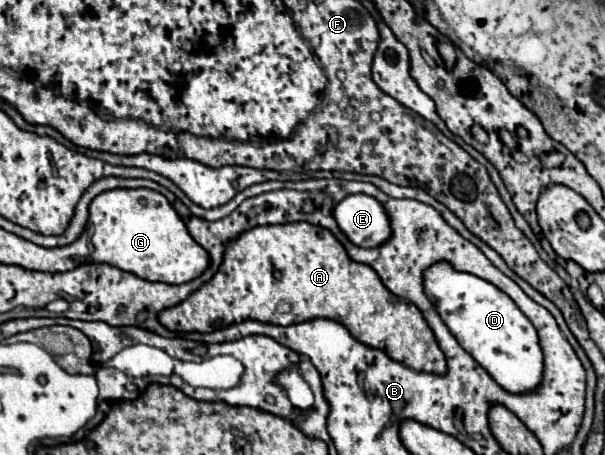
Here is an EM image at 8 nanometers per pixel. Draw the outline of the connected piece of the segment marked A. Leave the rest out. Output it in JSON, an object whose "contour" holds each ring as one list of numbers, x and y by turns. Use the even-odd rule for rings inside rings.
{"contour":[[308,221,244,231,226,245,220,271,186,301,164,309,160,323,170,331,212,333,246,319,292,325,316,317,342,323,358,341,382,349,390,359,414,371,434,375,448,371,446,355,420,309,390,293,372,267,352,261,328,229]]}

